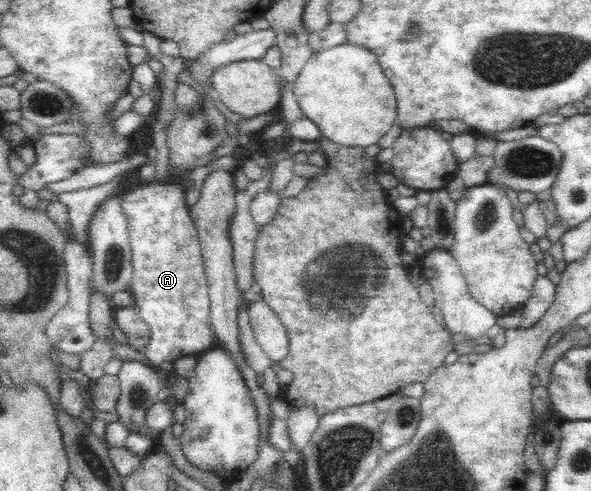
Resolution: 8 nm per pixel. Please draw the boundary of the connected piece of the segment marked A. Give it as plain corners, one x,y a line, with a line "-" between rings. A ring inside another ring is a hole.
135,183
121,193
121,210
124,211
128,238
133,259
129,292
138,314
149,326
151,339
145,347
147,359
160,366
164,362
175,363
184,356
199,355
215,345
216,339
210,324
210,299
203,256
201,255
197,229
185,203
185,187
179,184

